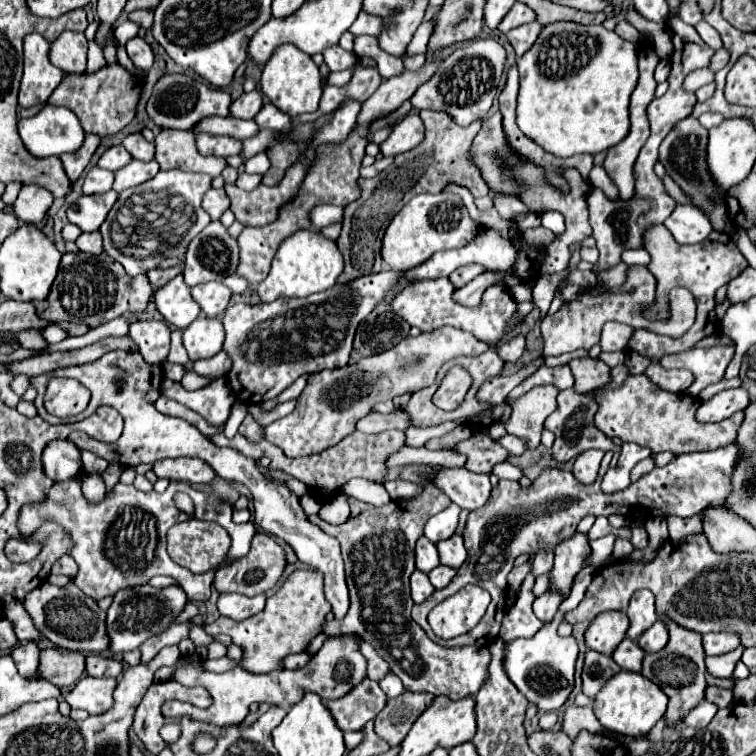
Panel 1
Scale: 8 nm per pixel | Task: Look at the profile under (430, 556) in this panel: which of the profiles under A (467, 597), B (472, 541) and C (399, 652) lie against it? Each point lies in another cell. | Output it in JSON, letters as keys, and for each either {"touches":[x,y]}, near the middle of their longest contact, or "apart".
{"A":"apart","B":"apart","C":{"touches":[414,550]}}

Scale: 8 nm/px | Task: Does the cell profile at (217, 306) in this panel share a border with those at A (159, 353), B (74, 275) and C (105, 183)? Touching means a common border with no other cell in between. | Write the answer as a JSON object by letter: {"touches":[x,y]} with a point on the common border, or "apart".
{"A":"apart","B":"apart","C":"apart"}

